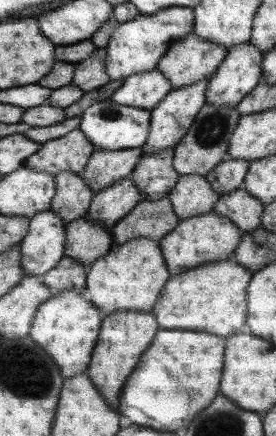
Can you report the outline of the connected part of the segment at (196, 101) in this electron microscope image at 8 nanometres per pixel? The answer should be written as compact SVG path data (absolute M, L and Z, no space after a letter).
M209 77L188 85L171 90L165 97L149 111L149 129L143 145L139 148L143 153L155 152L166 147L174 147L181 141L186 131L191 127L200 107L205 104L205 86Z

